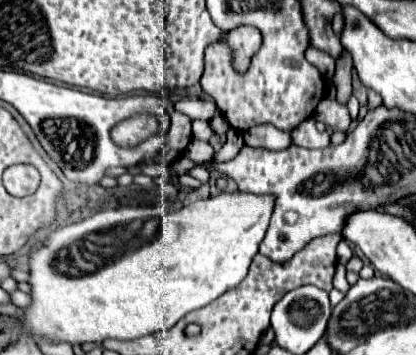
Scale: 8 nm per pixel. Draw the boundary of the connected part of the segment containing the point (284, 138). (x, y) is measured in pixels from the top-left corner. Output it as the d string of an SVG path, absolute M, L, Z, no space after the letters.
M259 124L249 128L245 134L245 144L253 148L267 148L267 150L285 150L291 146L291 134L283 132L271 124Z

